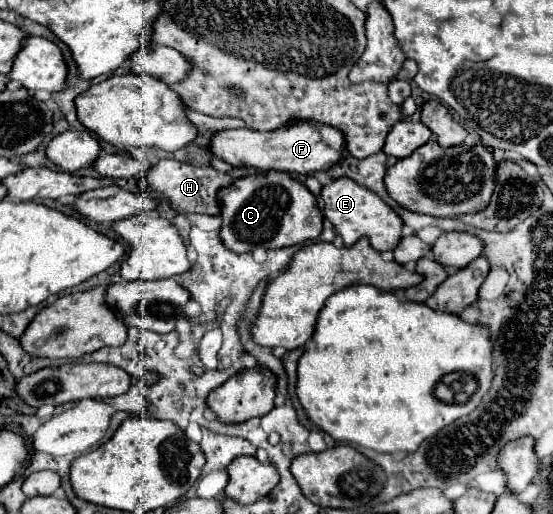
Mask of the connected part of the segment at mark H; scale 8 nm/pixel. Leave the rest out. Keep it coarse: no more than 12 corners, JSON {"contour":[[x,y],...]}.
{"contour":[[159,160],[139,182],[175,212],[219,214],[231,182],[211,166]]}

